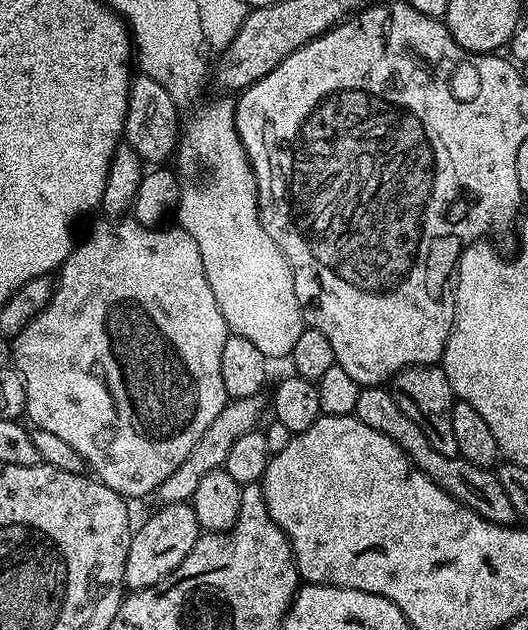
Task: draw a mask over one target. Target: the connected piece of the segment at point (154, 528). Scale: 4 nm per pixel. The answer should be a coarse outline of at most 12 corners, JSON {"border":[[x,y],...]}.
{"border":[[188,502],[159,507],[126,552],[129,591],[158,584],[201,536]]}

